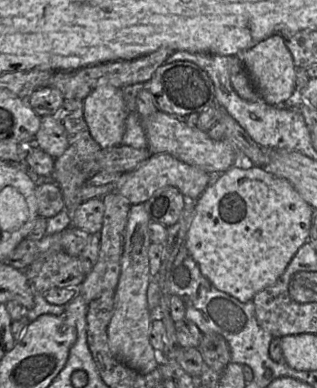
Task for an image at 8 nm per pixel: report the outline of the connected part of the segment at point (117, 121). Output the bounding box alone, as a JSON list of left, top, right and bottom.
[83,84,126,149]

